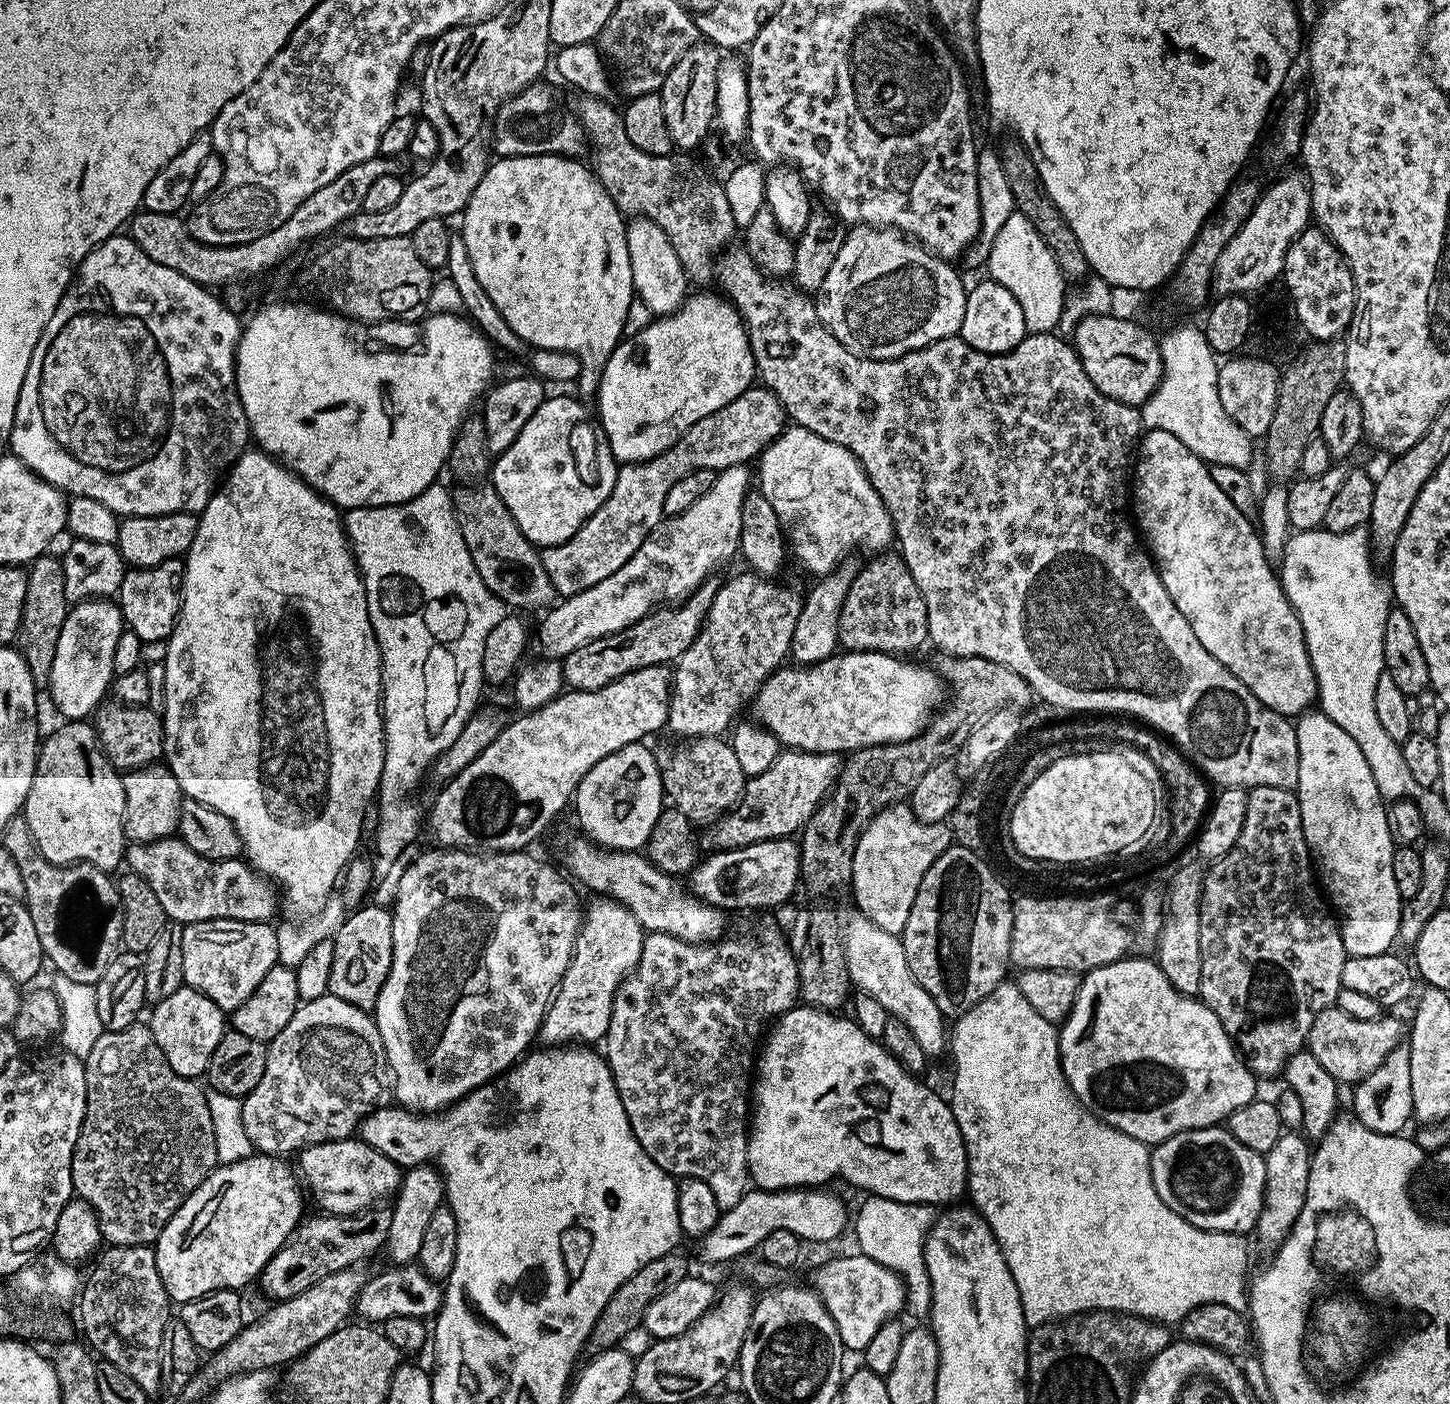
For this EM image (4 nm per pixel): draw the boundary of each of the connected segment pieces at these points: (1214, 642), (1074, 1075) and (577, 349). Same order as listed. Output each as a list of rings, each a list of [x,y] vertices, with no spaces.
[[[1160,429],[1145,431],[1138,444],[1138,456],[1139,452],[1141,460],[1137,464],[1135,461],[1134,479],[1130,484],[1130,512],[1132,508],[1133,513],[1131,512],[1131,515],[1134,517],[1135,527],[1138,529],[1143,543],[1156,565],[1156,571],[1159,572],[1170,598],[1174,598],[1174,606],[1178,606],[1178,610],[1182,610],[1182,614],[1190,622],[1198,642],[1202,642],[1202,646],[1206,646],[1206,650],[1210,650],[1210,654],[1214,654],[1214,658],[1218,658],[1218,662],[1222,662],[1222,666],[1226,666],[1226,670],[1230,670],[1230,674],[1234,674],[1234,678],[1238,678],[1238,682],[1246,685],[1254,694],[1254,698],[1258,698],[1267,708],[1274,710],[1279,716],[1296,718],[1309,711],[1317,703],[1318,697],[1316,695],[1314,670],[1310,666],[1310,658],[1304,641],[1304,631],[1299,618],[1296,617],[1296,612],[1286,598],[1284,588],[1280,585],[1277,569],[1269,563],[1269,560],[1263,554],[1260,534],[1254,527],[1253,521],[1251,520],[1251,524],[1240,513],[1239,506],[1224,493],[1223,486],[1212,477],[1213,469],[1193,454],[1190,449],[1187,449],[1174,434]]]
[[[1129,955],[1113,964],[1098,966],[1094,970],[1083,973],[1080,985],[1077,988],[1073,1006],[1058,1028],[1058,1041],[1060,1044],[1060,1065],[1064,1071],[1064,1080],[1068,1088],[1076,1096],[1080,1105],[1092,1112],[1102,1122],[1122,1130],[1122,1134],[1130,1134],[1130,1138],[1138,1138],[1138,1142],[1155,1146],[1179,1132],[1194,1130],[1195,1128],[1211,1128],[1227,1121],[1228,1116],[1238,1106],[1246,1106],[1250,1101],[1257,1099],[1257,1077],[1253,1076],[1248,1065],[1240,1059],[1240,1053],[1231,1038],[1226,1034],[1222,1022],[1205,1006],[1204,1001],[1195,996],[1184,996],[1174,986],[1170,986],[1170,978],[1162,974],[1160,965],[1155,959],[1143,960],[1140,956]]]
[[[506,156],[491,161],[474,194],[470,194],[470,202],[464,207],[462,219],[464,229],[462,235],[466,242],[466,250],[470,254],[470,263],[474,266],[474,274],[478,274],[478,282],[482,282],[482,290],[498,306],[502,318],[510,322],[510,330],[522,338],[525,345],[533,349],[564,351],[587,358],[587,356],[600,356],[606,358],[623,337],[623,323],[626,312],[634,299],[633,289],[629,281],[632,279],[630,270],[630,250],[626,246],[626,220],[616,203],[610,198],[608,191],[603,188],[596,178],[596,173],[587,163],[567,156]]]

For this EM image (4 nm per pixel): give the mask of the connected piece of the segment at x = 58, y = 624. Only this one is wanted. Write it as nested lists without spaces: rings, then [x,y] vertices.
[[[45,554],[33,560],[27,569],[28,585],[26,602],[20,619],[18,647],[30,666],[30,674],[38,686],[47,685],[54,666],[54,654],[58,650],[58,634],[68,617],[70,607],[66,598],[66,578],[62,572],[63,559],[59,555]]]

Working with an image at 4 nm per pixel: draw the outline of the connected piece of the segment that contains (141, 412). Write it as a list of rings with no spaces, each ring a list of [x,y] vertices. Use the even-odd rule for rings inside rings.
[[[117,234],[103,240],[80,263],[72,283],[54,310],[54,318],[46,322],[46,330],[42,330],[42,338],[38,338],[38,346],[34,346],[22,390],[18,394],[12,432],[8,436],[11,455],[17,456],[32,472],[69,497],[94,498],[94,502],[102,502],[102,506],[120,518],[203,512],[222,477],[250,444],[246,410],[236,389],[236,348],[242,331],[240,319],[237,313],[224,305],[219,295],[213,294],[205,285],[195,284],[190,278],[178,274],[178,270],[170,270],[170,266],[154,262],[154,258],[146,258],[131,235]]]

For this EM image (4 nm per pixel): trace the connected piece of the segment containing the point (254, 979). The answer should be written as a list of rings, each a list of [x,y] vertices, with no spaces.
[[[207,920],[184,925],[182,934],[182,974],[187,987],[210,998],[225,1014],[230,1014],[270,974],[278,962],[278,938],[271,923]]]

